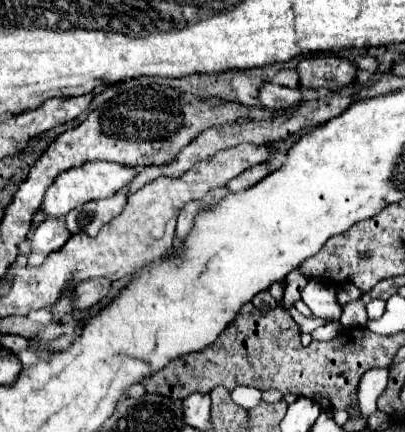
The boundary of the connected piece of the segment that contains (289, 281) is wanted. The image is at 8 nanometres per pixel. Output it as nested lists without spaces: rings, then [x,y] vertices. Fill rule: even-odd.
[[[293,270],[285,278],[283,307],[289,309],[300,300],[300,291],[307,285],[309,279],[305,278],[298,270]]]

